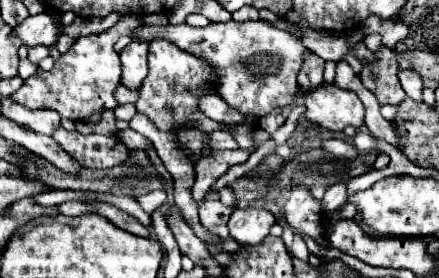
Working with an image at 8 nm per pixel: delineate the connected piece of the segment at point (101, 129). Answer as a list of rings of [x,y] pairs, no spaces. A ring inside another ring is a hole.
[[[104,111],[102,113],[102,119],[92,125],[92,133],[100,133],[100,135],[116,135],[118,129],[116,129],[116,117],[114,117],[114,111]]]

